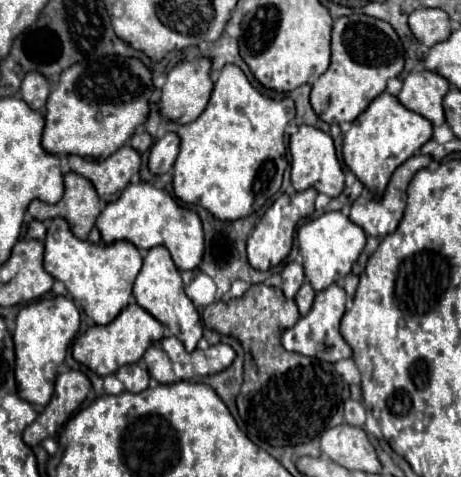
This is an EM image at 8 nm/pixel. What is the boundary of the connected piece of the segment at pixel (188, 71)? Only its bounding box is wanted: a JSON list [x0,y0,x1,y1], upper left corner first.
[157,58,213,124]

